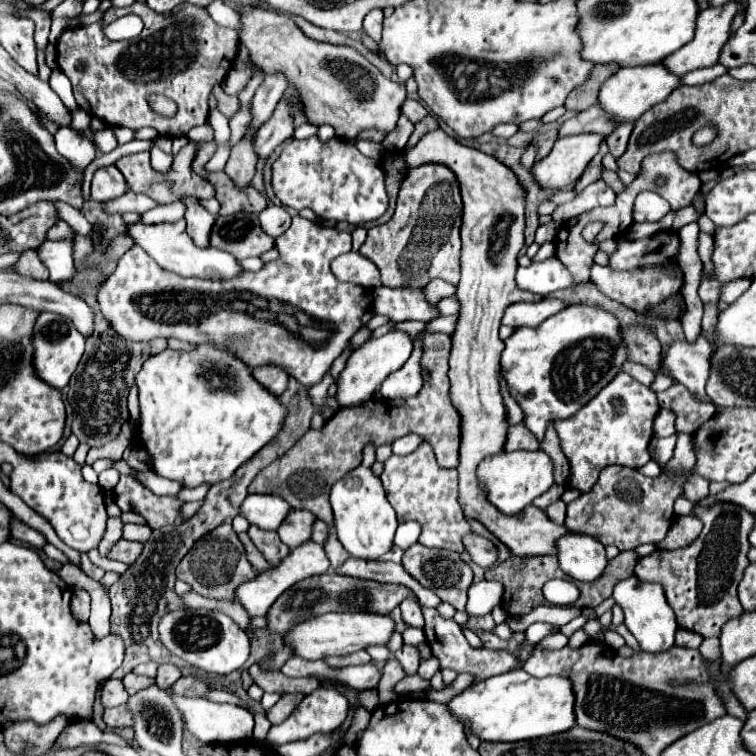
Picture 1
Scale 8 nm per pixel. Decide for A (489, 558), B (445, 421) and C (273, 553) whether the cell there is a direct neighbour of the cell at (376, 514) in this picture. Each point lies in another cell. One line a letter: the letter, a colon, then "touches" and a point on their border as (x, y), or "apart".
A: apart
B: touches (330, 503)
C: apart

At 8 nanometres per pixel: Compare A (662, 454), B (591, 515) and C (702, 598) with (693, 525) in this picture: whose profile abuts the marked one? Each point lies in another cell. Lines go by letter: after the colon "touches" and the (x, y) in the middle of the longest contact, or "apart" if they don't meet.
A: apart
B: touches (667, 532)
C: touches (692, 541)

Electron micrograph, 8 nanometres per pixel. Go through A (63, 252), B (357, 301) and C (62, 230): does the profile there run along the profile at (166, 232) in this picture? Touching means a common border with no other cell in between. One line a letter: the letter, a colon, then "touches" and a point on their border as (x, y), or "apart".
A: apart
B: touches (181, 274)
C: apart

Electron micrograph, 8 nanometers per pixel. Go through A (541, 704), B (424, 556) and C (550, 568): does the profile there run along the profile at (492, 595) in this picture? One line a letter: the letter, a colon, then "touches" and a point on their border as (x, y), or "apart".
A: apart
B: touches (467, 597)
C: touches (501, 583)

